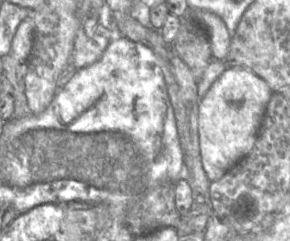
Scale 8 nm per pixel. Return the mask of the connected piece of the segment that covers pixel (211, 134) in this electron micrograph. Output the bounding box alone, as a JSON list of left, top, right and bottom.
[198,67,273,182]

